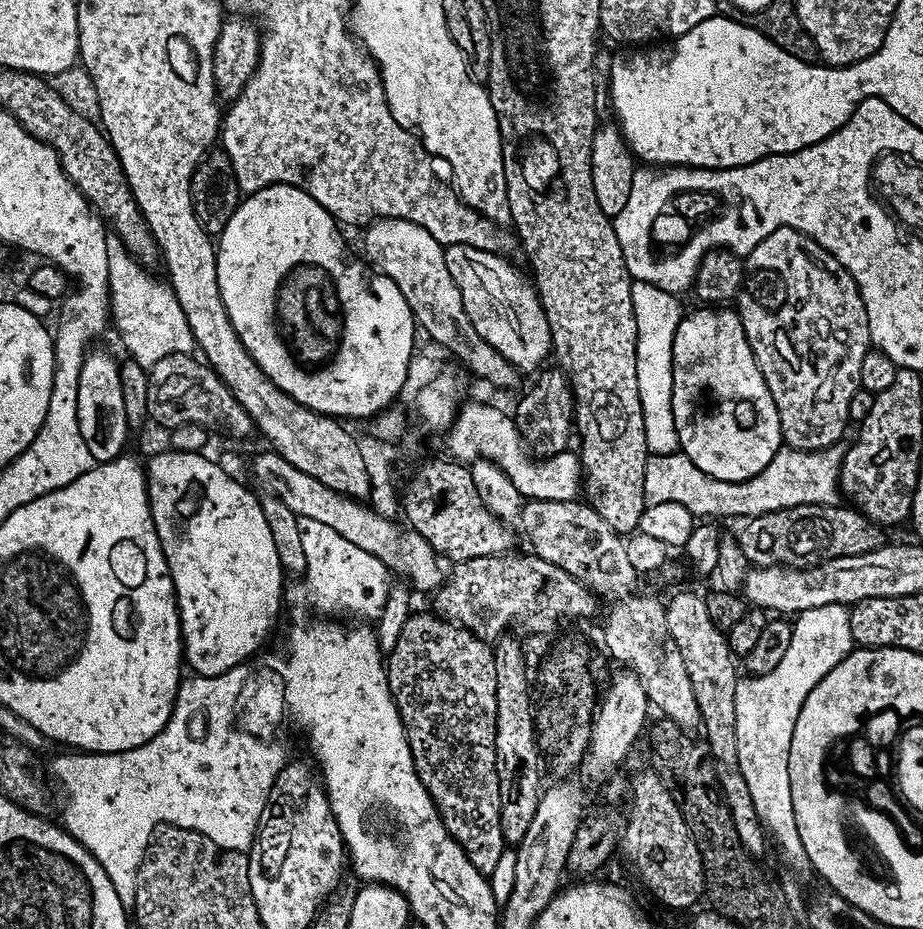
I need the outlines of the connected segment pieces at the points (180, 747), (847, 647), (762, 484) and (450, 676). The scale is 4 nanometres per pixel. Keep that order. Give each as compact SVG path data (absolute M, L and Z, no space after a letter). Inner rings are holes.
M241 666L239 668L231 668L217 676L198 676L195 674L181 679L180 689L176 692L176 705L172 711L172 716L166 722L166 726L158 734L154 734L154 738L150 738L150 742L146 742L137 748L131 748L125 752L82 752L79 750L65 751L65 756L58 756L52 764L52 774L64 789L64 820L63 827L75 838L79 844L90 853L91 856L102 866L102 870L106 870L106 878L110 878L110 886L114 886L114 894L118 894L118 902L122 902L125 910L135 909L136 906L136 875L140 869L140 863L144 857L144 851L151 844L154 833L161 826L171 826L173 828L185 828L186 830L194 830L198 834L208 836L210 842L214 842L219 848L226 850L234 850L235 852L247 853L252 844L256 841L256 831L260 825L262 818L262 810L266 806L266 798L270 794L270 790L274 786L274 782L283 773L286 757L284 757L284 748L276 742L269 742L267 739L260 739L251 736L250 733L244 731L238 726L238 705L239 692L244 681L248 679L249 669ZM204 715L204 736L192 737L188 733L188 723L195 716Z
M831 604L830 606L818 606L817 608L811 608L805 612L799 613L795 617L792 625L792 637L790 638L790 647L786 650L786 655L783 656L782 662L778 662L778 666L774 666L774 670L770 670L768 674L762 674L761 676L753 676L751 674L737 679L736 681L736 693L734 694L734 714L738 714L738 722L736 723L736 729L738 730L738 766L742 770L742 778L746 778L746 786L750 786L750 798L754 798L754 810L758 810L758 818L763 822L765 829L776 839L776 844L780 847L780 852L784 855L784 860L792 868L805 867L808 864L808 855L806 850L802 846L802 838L798 838L798 830L796 829L796 819L794 818L794 802L792 801L792 795L790 794L790 742L794 738L794 726L798 722L798 714L802 710L802 706L806 702L806 698L810 694L810 690L814 690L814 686L818 686L818 682L822 682L822 678L826 674L830 674L830 670L834 670L834 666L838 666L838 662L842 662L842 658L846 658L849 652L854 647L854 641L852 639L852 631L850 630L850 611L845 605Z
M844 442L831 444L818 452L802 452L797 448L782 446L757 476L742 482L726 482L706 475L681 451L665 456L649 455L644 475L644 498L648 504L680 502L696 518L751 518L790 506L835 504L842 496L840 467L847 453L848 444Z
M413 611L406 623L402 626L402 634L398 634L398 642L386 656L386 667L388 670L388 685L392 691L392 697L396 699L396 709L404 723L404 731L408 733L408 745L412 751L412 757L416 763L416 771L420 774L420 780L428 788L432 795L432 801L440 809L440 816L448 832L464 847L464 853L470 858L470 862L485 874L492 874L492 871L500 864L504 856L506 841L502 834L500 825L500 779L496 773L496 747L494 746L494 734L496 733L496 653L493 645L487 640L480 640L467 628L435 614L427 616L424 612Z

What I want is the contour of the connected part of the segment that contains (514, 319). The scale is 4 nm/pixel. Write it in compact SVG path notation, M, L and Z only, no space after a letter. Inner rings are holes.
M450 244L445 247L444 257L446 270L450 270L462 294L462 306L474 330L478 330L480 337L521 373L535 373L544 364L543 360L549 359L552 351L550 326L535 287L527 279L524 281L519 270L507 264L503 255L495 252L465 244Z

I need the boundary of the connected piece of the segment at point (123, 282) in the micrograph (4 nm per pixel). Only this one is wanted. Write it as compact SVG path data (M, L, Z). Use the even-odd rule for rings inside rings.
M112 234L107 240L108 280L110 292L110 316L113 327L117 328L123 346L128 350L127 355L137 360L145 370L152 368L154 362L159 362L170 354L188 354L196 348L196 340L192 336L190 326L186 322L186 314L182 314L182 306L178 306L178 298L171 287L163 279L151 276L149 269L139 264L124 249L119 236Z

